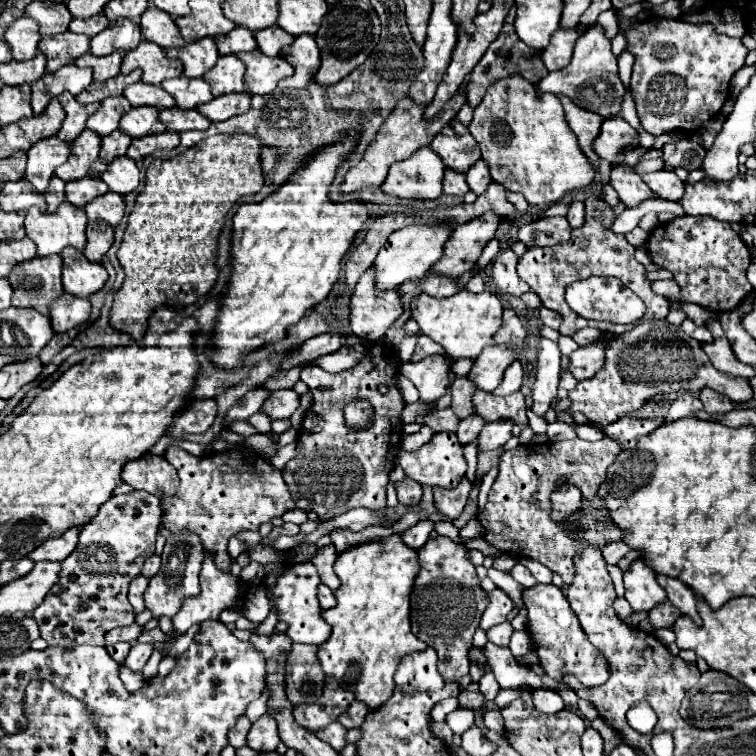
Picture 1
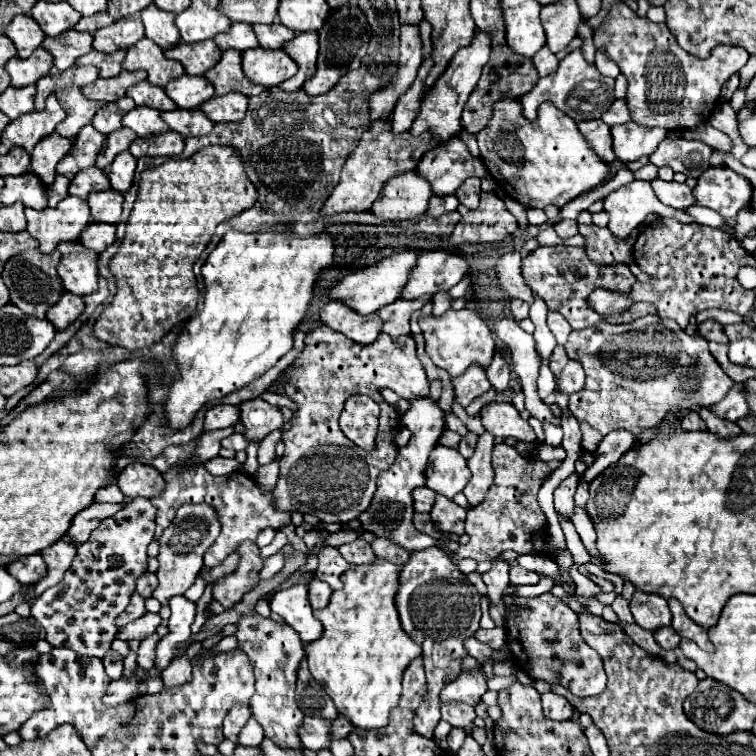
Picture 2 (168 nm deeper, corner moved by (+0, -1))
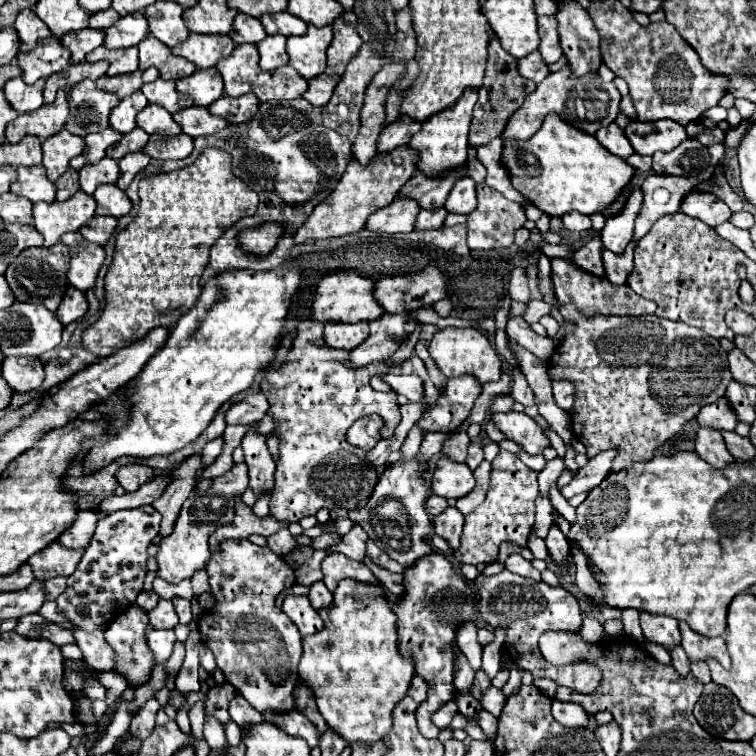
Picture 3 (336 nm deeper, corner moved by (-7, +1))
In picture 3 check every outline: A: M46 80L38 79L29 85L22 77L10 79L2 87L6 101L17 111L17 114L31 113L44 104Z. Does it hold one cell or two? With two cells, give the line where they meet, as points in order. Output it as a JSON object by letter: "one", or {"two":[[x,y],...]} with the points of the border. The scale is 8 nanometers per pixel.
{"A":"one"}

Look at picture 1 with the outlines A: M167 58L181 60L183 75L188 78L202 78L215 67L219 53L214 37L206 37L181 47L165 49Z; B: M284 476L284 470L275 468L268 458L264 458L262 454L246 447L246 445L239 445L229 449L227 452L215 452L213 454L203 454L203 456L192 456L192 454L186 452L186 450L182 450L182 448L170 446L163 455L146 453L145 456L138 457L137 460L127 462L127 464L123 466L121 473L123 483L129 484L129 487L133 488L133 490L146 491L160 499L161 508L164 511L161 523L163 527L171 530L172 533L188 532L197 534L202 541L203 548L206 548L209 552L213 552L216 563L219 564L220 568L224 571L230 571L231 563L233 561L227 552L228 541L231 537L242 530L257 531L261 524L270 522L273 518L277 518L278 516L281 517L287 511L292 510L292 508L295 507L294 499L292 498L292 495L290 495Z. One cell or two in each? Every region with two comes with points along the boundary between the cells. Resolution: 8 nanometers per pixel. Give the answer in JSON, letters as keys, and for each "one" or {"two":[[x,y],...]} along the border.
{"A":"one","B":{"two":[[163,454],[163,457],[177,472],[179,481],[175,493],[161,501]]}}

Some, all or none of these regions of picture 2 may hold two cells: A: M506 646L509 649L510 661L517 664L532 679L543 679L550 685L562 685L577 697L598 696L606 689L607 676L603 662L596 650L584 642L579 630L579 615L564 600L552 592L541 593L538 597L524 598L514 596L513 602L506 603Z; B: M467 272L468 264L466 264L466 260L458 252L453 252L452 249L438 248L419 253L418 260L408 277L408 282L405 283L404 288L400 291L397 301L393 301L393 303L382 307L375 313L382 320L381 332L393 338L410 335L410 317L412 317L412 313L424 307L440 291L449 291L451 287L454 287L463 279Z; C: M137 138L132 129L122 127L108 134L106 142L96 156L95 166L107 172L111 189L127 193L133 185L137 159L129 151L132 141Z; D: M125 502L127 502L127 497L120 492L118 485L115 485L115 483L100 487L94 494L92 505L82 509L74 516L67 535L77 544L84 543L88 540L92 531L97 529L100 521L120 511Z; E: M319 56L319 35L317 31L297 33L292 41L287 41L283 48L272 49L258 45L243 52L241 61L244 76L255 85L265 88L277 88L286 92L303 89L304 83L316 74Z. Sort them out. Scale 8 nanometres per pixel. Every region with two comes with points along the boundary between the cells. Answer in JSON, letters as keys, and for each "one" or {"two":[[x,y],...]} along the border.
{"A":"one","B":{"two":[[431,298],[425,295],[412,299],[398,299]]},"C":{"two":[[128,150],[120,152],[111,161],[106,170]]},"D":{"two":[[94,502],[109,502],[123,503]]},"E":{"two":[[283,47],[283,50],[295,62],[296,71],[277,86]]}}

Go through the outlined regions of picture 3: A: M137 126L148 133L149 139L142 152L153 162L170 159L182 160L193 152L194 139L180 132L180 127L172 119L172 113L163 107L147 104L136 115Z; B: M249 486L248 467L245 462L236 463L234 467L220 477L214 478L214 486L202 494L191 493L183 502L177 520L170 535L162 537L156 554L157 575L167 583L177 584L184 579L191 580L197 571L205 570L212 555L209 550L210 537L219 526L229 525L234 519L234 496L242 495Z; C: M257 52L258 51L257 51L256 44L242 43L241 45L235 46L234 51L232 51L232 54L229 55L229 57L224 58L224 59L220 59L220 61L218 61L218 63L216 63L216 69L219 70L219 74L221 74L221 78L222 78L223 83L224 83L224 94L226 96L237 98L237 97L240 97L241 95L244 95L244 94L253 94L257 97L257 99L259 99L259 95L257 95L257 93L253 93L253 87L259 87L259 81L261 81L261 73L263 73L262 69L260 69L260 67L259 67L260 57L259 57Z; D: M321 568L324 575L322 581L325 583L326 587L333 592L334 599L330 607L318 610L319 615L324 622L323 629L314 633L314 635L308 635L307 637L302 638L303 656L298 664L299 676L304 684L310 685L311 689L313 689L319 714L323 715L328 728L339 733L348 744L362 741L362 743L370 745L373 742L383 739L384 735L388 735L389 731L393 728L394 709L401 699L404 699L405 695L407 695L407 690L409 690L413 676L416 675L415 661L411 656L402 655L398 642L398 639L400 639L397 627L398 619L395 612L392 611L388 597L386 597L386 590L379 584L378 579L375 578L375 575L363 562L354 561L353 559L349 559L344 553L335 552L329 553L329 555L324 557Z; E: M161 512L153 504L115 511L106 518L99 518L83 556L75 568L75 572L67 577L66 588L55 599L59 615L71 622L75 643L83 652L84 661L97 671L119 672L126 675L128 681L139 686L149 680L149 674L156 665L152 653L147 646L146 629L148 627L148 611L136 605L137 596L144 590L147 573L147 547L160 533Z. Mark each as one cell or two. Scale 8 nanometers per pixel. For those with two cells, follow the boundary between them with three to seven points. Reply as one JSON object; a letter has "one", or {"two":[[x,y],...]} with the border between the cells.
{"A":{"two":[[180,132],[172,135],[157,133],[150,135]]},"B":"one","C":"one","D":{"two":[[378,584],[345,577],[336,585],[334,592]]},"E":{"two":[[135,604],[125,608],[104,631],[105,640],[114,650],[114,669]]}}

